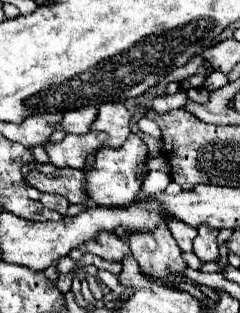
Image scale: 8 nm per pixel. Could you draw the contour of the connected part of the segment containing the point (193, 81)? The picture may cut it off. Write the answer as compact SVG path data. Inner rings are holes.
M202 67L196 75L190 76L184 81L184 84L181 85L180 90L184 90L184 92L186 92L191 88L201 87L207 77L208 74Z

